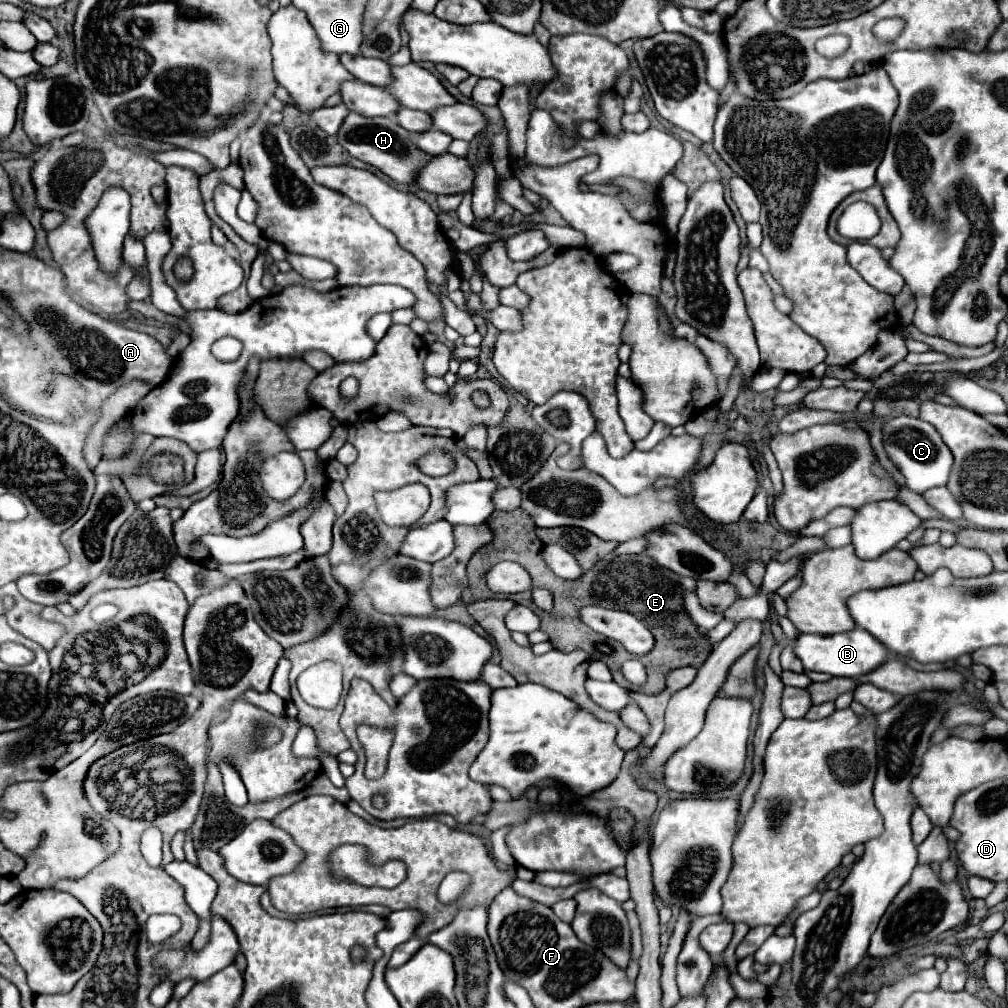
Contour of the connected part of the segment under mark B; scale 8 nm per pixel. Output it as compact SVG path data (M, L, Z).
M861 628L833 636L801 634L793 642L793 650L801 658L805 670L817 670L817 672L827 670L827 674L831 676L851 676L851 678L859 678L867 672L873 672L875 668L879 668L879 664L885 664L889 658L889 650L883 648L879 640L875 640L867 630Z

